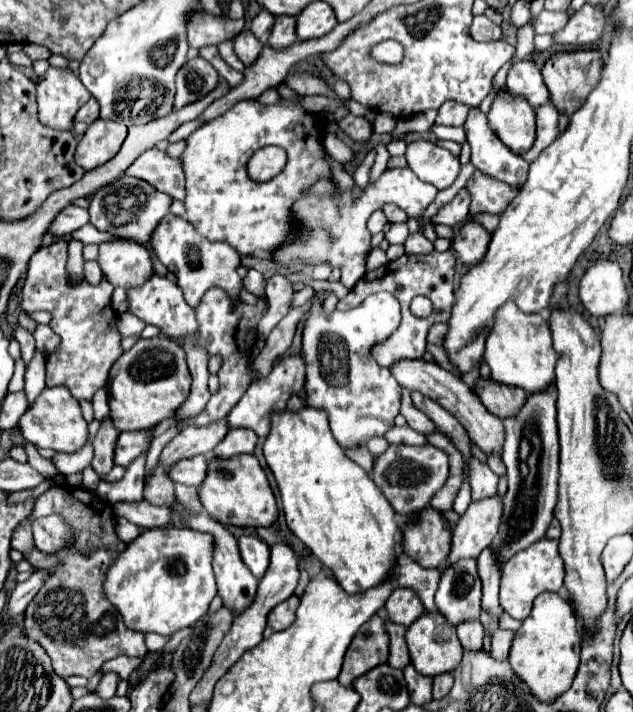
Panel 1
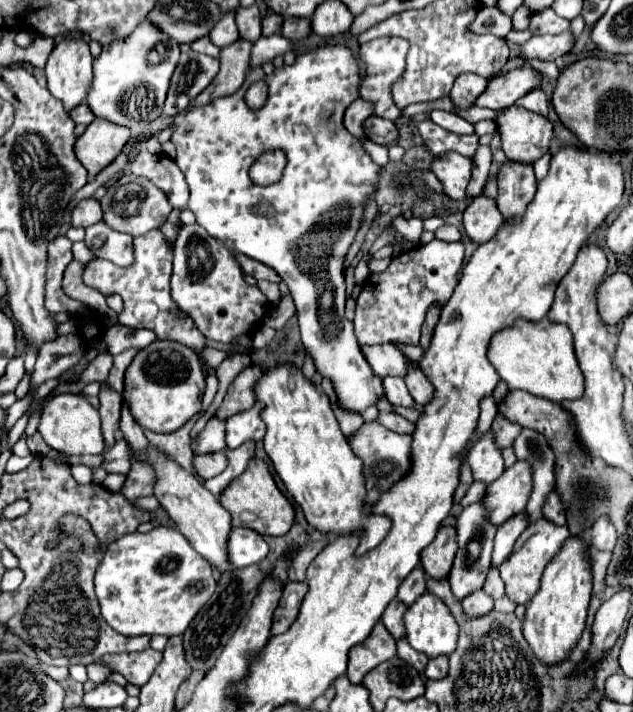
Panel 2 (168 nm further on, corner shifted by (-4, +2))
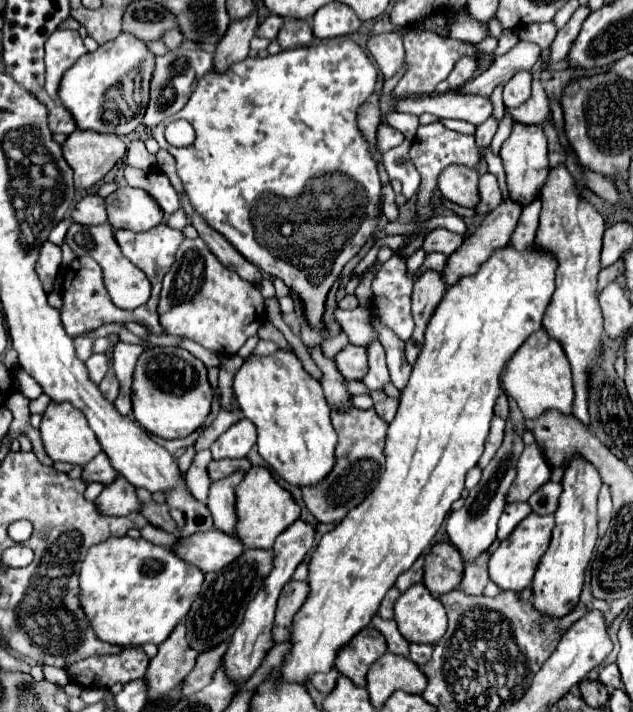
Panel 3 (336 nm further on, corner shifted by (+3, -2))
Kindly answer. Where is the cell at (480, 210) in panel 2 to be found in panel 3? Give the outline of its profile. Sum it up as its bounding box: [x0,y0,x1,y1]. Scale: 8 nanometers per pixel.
[475,174,501,216]

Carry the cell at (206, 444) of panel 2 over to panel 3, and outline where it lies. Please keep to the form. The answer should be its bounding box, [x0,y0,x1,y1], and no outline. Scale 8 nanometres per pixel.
[185,450,211,502]

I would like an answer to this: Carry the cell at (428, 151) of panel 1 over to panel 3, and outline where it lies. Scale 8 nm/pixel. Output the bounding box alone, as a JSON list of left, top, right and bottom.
[437,164,479,208]

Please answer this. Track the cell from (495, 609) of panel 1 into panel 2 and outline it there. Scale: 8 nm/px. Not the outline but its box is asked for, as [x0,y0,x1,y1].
[492,512,528,566]

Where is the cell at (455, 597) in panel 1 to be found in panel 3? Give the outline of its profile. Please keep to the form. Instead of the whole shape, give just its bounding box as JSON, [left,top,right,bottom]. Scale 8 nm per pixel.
[447,418,523,566]

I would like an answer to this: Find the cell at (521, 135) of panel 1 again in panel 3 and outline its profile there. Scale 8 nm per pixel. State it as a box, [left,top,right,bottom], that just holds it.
[501,124,549,204]

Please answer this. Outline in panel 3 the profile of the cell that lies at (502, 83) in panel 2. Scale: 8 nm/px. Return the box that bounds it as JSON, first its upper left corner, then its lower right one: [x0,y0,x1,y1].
[395,92,493,126]

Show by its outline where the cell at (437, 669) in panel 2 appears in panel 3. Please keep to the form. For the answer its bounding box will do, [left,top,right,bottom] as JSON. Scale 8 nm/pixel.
[411,644,433,668]

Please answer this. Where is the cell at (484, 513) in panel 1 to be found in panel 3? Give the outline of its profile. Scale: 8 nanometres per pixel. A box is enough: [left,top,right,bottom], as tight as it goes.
[507,444,551,504]

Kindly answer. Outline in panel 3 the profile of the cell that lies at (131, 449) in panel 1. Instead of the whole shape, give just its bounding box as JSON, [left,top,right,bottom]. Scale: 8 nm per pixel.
[81,452,117,486]

